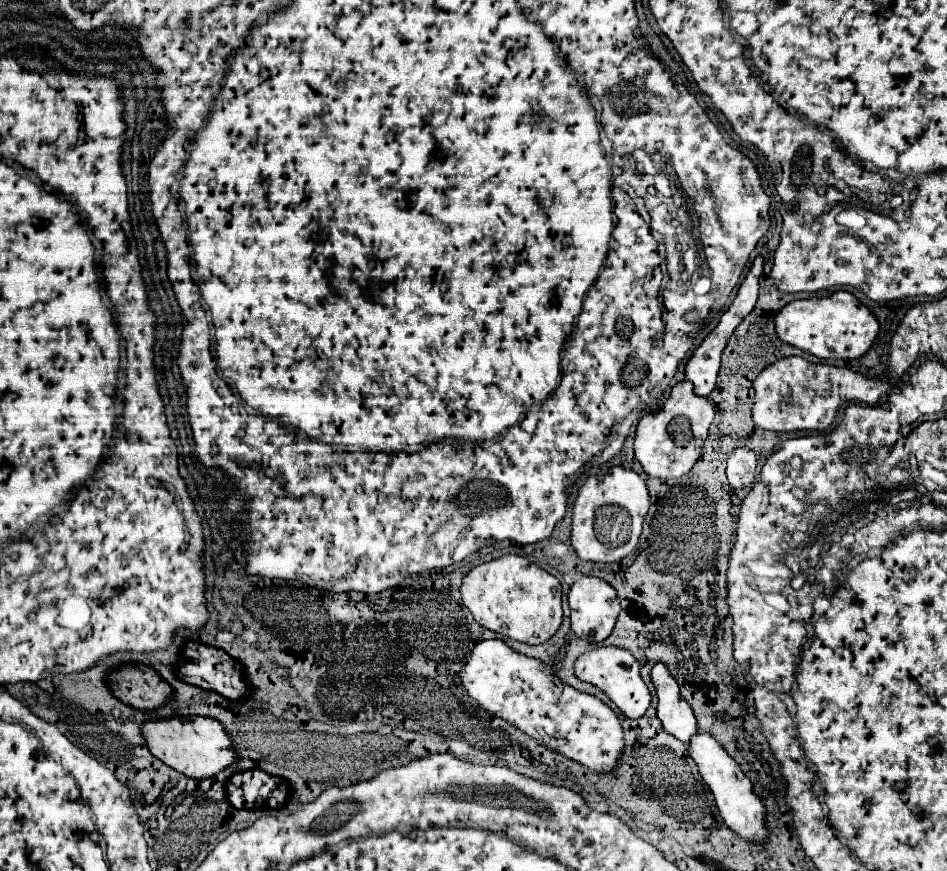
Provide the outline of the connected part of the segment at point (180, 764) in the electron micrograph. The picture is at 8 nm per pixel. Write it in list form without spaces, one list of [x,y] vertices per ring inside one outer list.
[[[175,716],[161,720],[145,720],[141,734],[155,758],[189,778],[211,778],[237,760],[231,740],[217,720],[205,716]]]

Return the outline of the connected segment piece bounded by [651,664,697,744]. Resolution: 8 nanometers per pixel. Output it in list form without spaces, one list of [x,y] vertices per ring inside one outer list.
[[[655,664],[651,670],[651,682],[657,690],[657,716],[663,724],[663,730],[677,740],[689,744],[691,736],[697,734],[697,720],[691,706],[681,698],[679,686],[669,674],[665,664]]]

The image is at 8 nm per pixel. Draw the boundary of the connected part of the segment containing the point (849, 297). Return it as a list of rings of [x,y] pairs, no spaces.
[[[839,290],[825,298],[807,298],[787,304],[775,316],[777,336],[817,358],[861,358],[879,334],[879,322],[873,312],[861,304],[851,292]]]

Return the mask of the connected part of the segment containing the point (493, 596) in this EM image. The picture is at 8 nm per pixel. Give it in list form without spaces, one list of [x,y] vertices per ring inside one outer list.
[[[501,556],[471,568],[459,586],[461,600],[473,614],[475,622],[497,634],[525,644],[543,644],[563,620],[561,584],[555,576],[527,562],[523,556]]]

